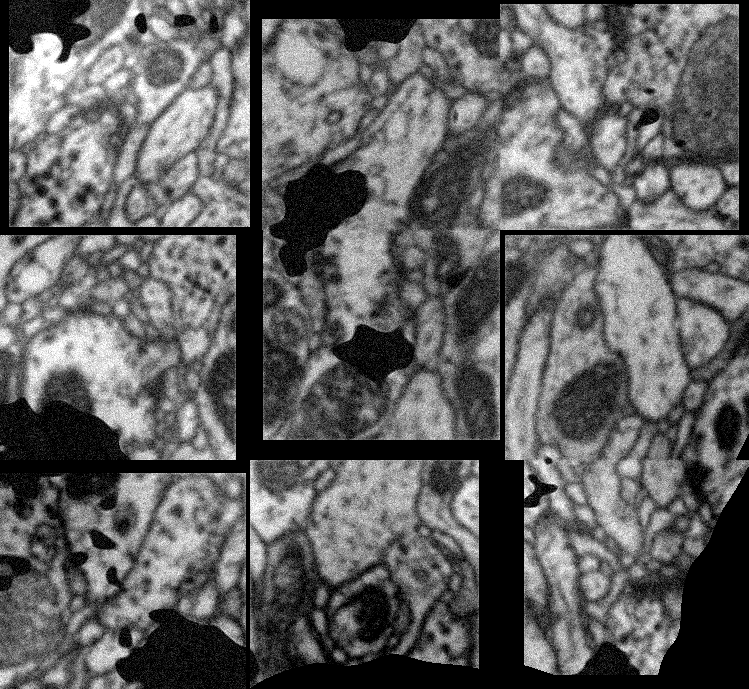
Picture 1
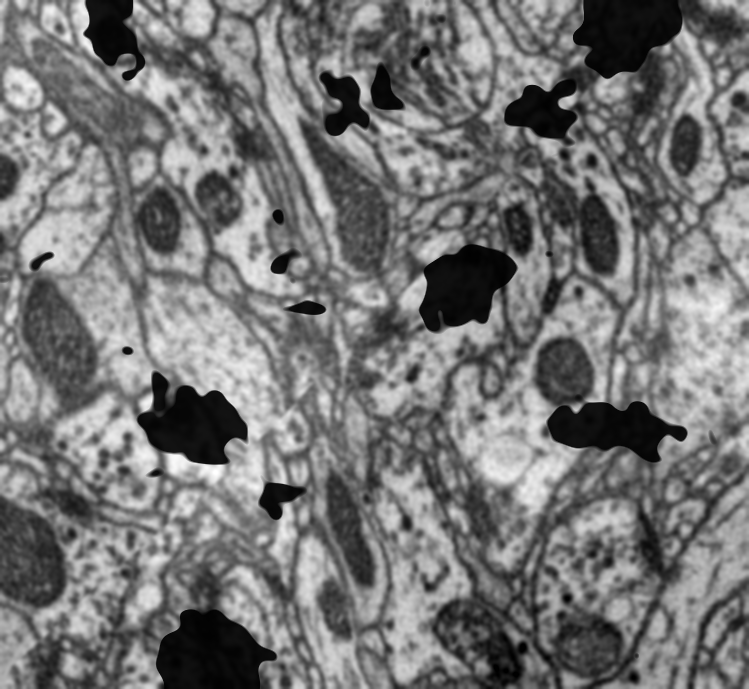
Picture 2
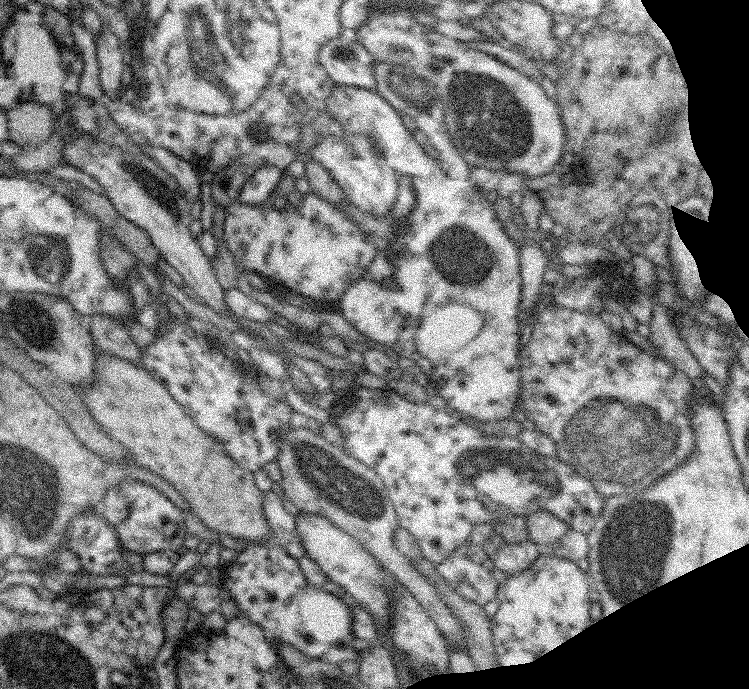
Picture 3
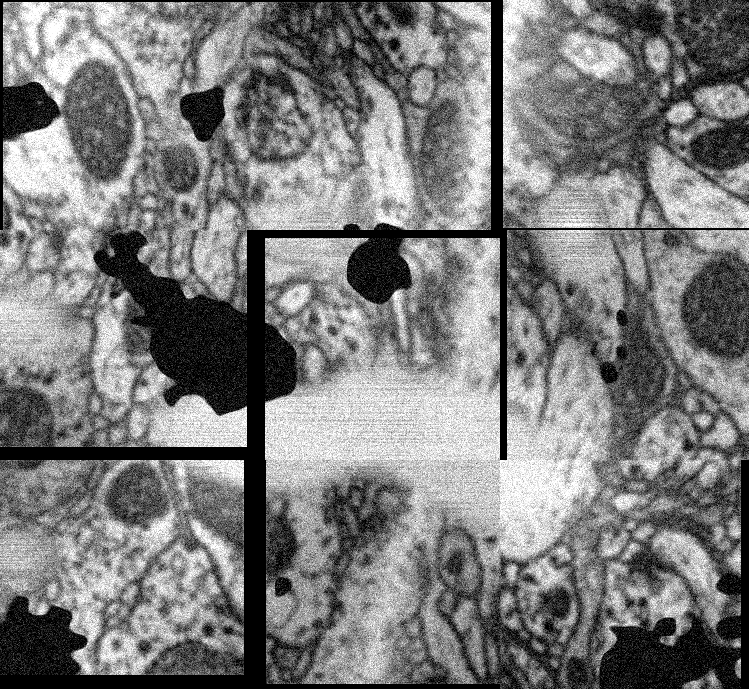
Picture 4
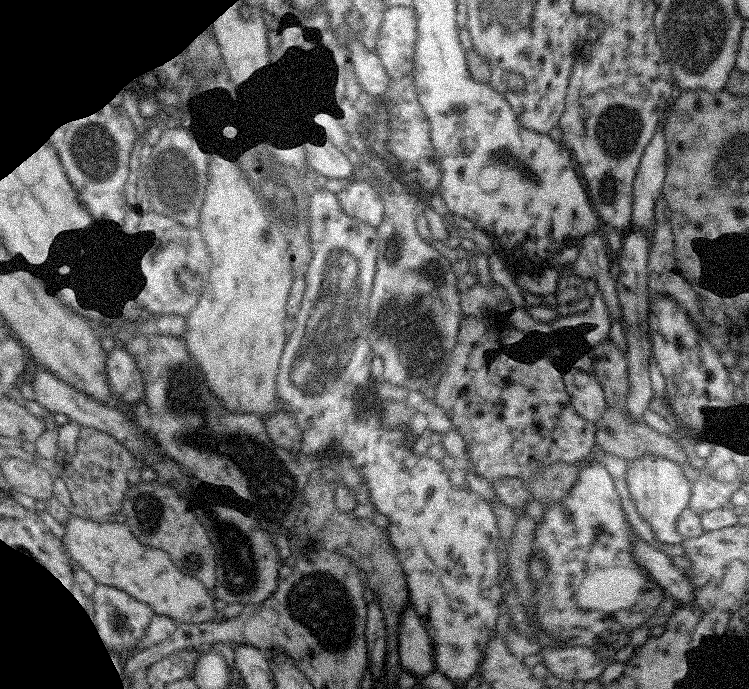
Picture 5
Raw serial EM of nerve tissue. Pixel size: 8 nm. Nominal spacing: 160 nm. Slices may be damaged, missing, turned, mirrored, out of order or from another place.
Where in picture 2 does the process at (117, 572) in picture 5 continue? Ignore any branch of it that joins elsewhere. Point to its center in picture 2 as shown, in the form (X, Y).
(78, 210)

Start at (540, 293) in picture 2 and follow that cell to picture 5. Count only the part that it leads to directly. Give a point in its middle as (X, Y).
(658, 488)

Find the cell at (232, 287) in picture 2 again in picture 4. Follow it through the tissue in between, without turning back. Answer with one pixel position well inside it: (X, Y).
(546, 300)

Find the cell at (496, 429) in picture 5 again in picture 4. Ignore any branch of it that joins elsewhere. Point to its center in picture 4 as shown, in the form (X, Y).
(338, 324)

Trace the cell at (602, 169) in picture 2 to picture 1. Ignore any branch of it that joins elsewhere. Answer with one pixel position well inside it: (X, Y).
(69, 177)

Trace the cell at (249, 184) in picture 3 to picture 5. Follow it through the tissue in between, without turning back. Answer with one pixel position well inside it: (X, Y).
(584, 395)

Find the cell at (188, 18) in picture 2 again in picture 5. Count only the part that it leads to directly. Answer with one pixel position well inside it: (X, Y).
(415, 656)

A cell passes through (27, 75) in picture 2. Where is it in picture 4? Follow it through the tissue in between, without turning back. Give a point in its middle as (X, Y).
(723, 100)

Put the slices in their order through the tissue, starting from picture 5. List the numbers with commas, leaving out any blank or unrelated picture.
5, 1, 4, 3, 2

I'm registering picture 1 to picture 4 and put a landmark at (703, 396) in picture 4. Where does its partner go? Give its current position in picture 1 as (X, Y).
(565, 460)

